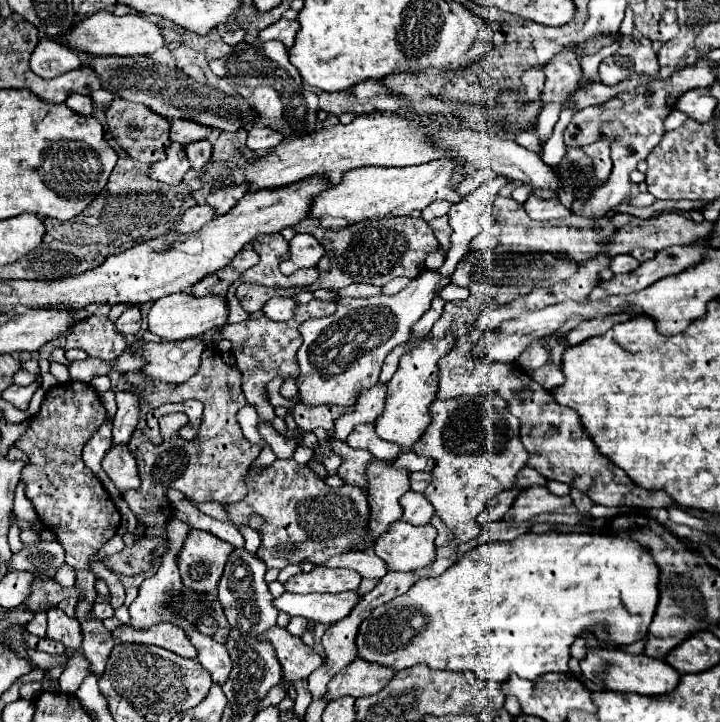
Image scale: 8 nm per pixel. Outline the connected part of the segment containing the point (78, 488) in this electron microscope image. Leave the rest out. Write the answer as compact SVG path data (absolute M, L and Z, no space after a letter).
M74 381L58 384L46 393L40 411L32 417L30 429L14 443L30 459L20 477L20 481L26 485L26 497L32 501L42 523L54 531L66 549L66 563L76 569L76 587L82 591L82 601L76 607L76 619L80 621L84 633L82 651L86 651L86 657L98 675L102 675L116 641L102 621L90 615L92 603L98 597L94 589L98 577L90 565L98 549L116 535L120 527L120 511L98 477L84 465L82 447L100 427L104 417L106 409L89 383Z

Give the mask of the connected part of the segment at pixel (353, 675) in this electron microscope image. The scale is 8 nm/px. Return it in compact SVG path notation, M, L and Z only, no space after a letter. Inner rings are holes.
M356 659L344 671L334 675L334 679L330 679L324 701L330 703L346 695L352 697L374 695L380 689L384 689L394 675L396 673L386 667L378 667L374 663L366 663L364 659Z

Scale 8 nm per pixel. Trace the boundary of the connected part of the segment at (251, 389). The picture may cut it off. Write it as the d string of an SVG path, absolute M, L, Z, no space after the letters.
M312 299L308 305L298 305L296 317L290 319L290 321L272 321L266 315L262 315L258 319L232 323L232 325L226 325L224 329L220 329L222 339L228 339L232 343L232 355L236 357L236 365L242 369L242 389L244 389L246 401L252 403L258 409L258 433L272 447L272 451L274 451L274 455L278 459L290 459L296 447L294 447L294 443L286 443L286 439L282 439L268 425L268 421L274 417L274 407L272 407L272 403L266 397L266 383L272 381L276 375L284 375L286 379L298 375L296 353L298 353L298 347L302 345L302 335L298 331L300 325L304 321L308 321L308 319L328 317L334 311L336 311L334 303Z

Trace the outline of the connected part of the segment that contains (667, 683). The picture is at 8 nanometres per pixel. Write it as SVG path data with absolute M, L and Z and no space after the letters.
M590 647L586 649L586 657L580 659L582 675L590 681L602 683L606 689L622 691L622 693L640 693L640 695L662 695L674 691L678 685L680 673L674 671L666 661L654 659L648 655L632 655L622 649L608 647Z

